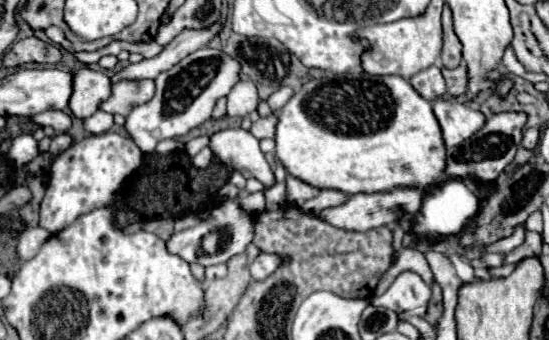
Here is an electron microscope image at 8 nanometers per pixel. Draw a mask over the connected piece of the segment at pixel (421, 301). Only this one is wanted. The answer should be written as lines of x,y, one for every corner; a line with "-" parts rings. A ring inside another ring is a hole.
405,271
381,297
373,299
373,305
393,309
399,323
409,323
409,317
425,317
429,299
431,287
417,273

